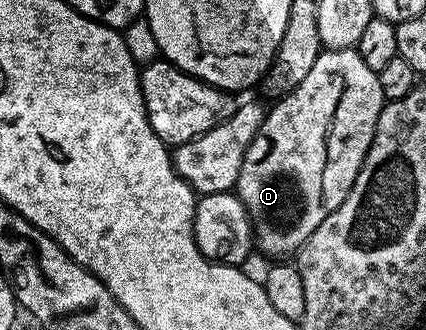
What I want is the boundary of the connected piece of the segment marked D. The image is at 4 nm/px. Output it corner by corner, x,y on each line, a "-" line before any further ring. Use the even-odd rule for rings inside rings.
321,49
318,60
314,60
314,68
310,68
309,74
302,79
302,84
298,84
298,88
294,88
289,94
279,99
279,101
273,105
276,106
273,110
269,109
267,113
265,113
264,123
258,128
258,132
254,136
250,148
246,148
246,156
242,160
242,170
238,172
238,180
234,187
236,197
240,199
240,202
246,208
249,218
252,219
252,236
257,251
261,250
264,254
295,255
300,245
314,232
314,228
318,228
318,224
322,224
322,220
326,220
326,216
330,216
330,212
334,212
340,207
342,200
346,200
346,196
350,192
350,188
354,184
358,172
362,168
370,144
374,140
378,116
382,112
385,101
386,99
382,92
380,76
374,72
374,68
368,67
366,60
362,60
362,56
356,49

